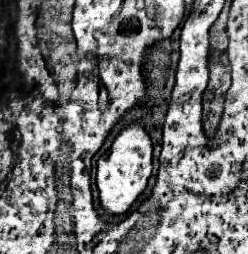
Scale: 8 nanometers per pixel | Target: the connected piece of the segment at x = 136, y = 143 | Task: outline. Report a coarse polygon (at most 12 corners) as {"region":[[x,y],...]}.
{"region":[[129,125],[99,157],[103,215],[125,215],[147,189],[153,145]]}

